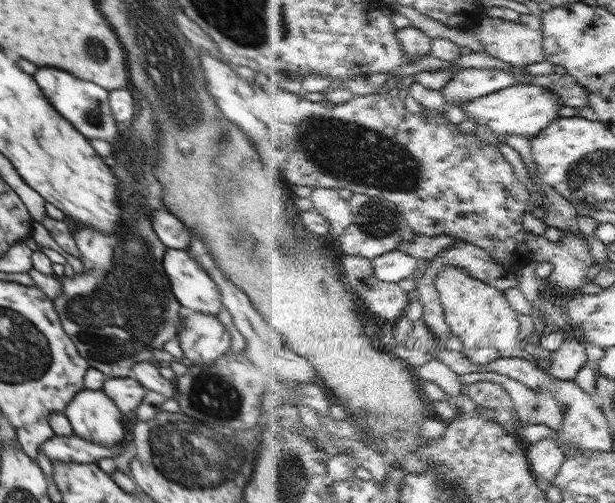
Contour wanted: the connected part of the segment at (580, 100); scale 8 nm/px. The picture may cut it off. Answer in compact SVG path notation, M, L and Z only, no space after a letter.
M557 69L554 74L537 76L533 83L539 87L545 87L547 91L557 93L565 106L571 108L589 106L587 87L578 80L578 77L564 70Z

